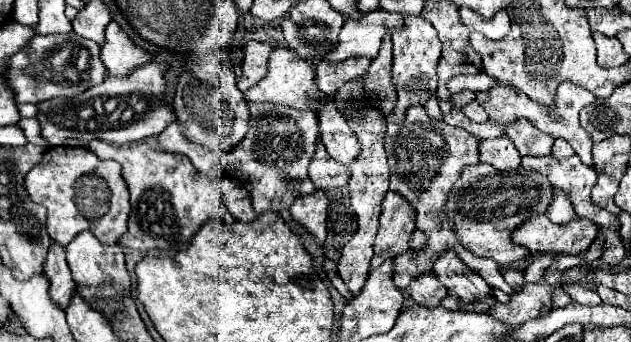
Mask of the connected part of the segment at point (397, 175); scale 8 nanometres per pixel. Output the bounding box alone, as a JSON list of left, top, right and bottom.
[386,107,508,293]

